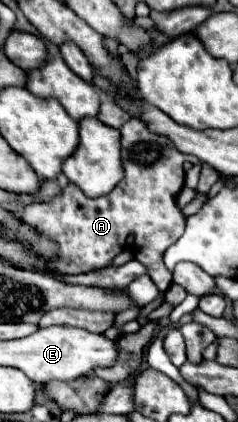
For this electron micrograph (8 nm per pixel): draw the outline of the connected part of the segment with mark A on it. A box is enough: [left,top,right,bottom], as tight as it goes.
[20,119,200,291]

